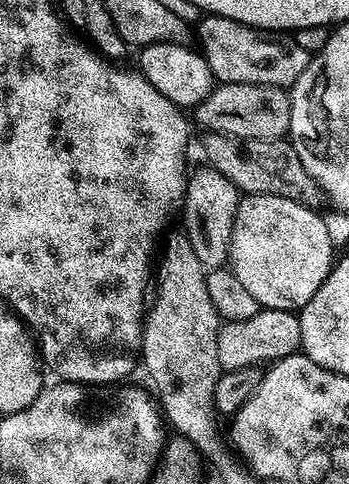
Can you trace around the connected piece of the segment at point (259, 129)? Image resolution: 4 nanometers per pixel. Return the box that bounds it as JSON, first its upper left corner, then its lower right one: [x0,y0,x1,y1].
[193,84,290,141]

